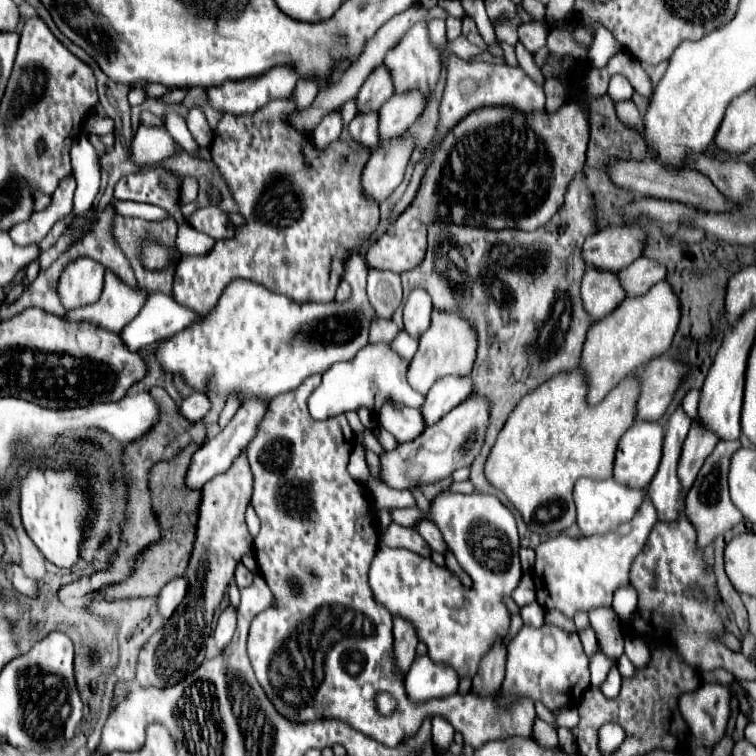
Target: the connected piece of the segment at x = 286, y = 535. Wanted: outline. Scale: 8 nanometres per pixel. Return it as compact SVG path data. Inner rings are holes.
M319 374L309 376L299 388L273 398L257 426L255 438L247 446L247 458L255 480L251 504L261 518L261 530L255 538L255 558L267 586L275 596L273 606L253 618L247 652L267 698L289 722L303 724L321 718L337 718L391 748L397 746L401 738L409 734L409 730L417 732L425 716L437 714L447 718L453 728L463 734L463 744L471 746L473 750L491 740L503 740L507 736L533 738L537 714L535 706L529 706L529 702L525 702L525 706L517 706L513 714L497 714L497 706L493 706L497 694L489 698L475 694L453 694L443 700L425 702L425 706L413 706L409 702L403 678L395 670L393 662L393 618L385 608L377 606L367 584L367 570L377 550L379 534L367 490L347 472L349 456L355 446L355 434L343 414L327 420L311 418L307 398L319 386L319 382ZM379 692L389 692L395 698L395 710L389 716L383 716L377 710L375 698Z

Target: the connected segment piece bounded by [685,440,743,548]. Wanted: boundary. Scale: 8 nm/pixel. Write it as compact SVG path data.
M739 440L737 442L717 442L715 450L711 452L711 456L705 460L703 468L699 470L699 476L693 484L693 488L689 490L687 494L687 500L685 500L685 512L687 512L687 518L689 522L695 526L697 530L697 540L699 540L699 546L705 548L709 546L717 536L729 532L733 526L737 526L743 516L741 512L735 508L735 504L731 502L729 498L729 488L727 488L727 472L729 472L729 458L733 454L733 450L737 450L741 444Z

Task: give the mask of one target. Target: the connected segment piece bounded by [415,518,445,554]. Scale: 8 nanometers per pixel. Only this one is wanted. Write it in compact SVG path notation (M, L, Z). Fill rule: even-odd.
M421 518L417 524L415 524L415 530L427 540L427 544L433 548L433 550L437 550L437 552L445 552L445 542L443 542L443 536L441 536L441 532L439 532L439 528L433 524L433 522L429 522L427 518Z

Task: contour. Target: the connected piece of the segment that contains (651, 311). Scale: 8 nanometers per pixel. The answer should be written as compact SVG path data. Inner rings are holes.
M657 282L647 294L637 298L625 298L609 316L595 322L585 338L581 364L583 376L587 380L587 404L599 404L605 394L617 386L625 376L645 366L653 358L659 358L671 346L673 334L679 322L677 296L665 282Z

